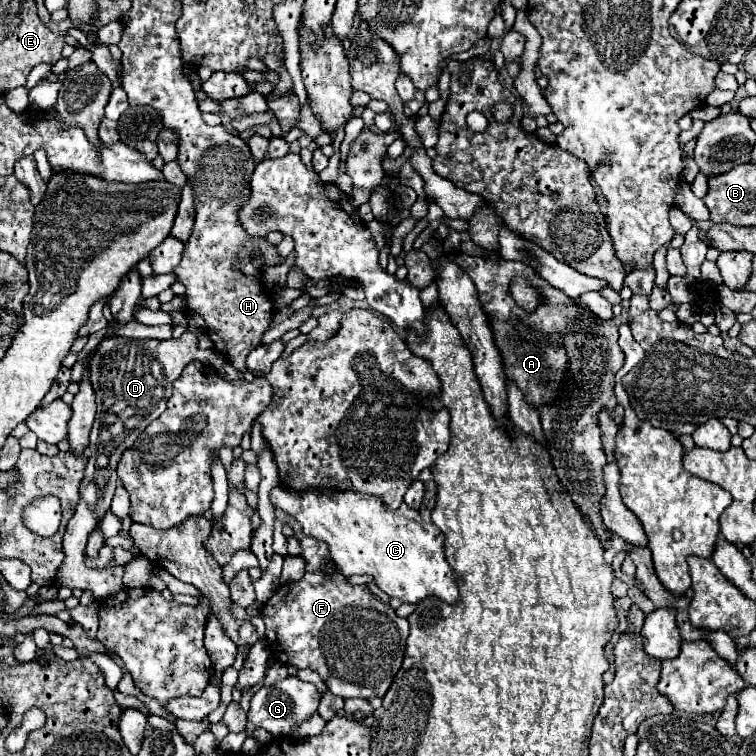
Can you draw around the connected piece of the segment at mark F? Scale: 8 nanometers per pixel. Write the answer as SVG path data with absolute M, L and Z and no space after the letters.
M293 516L287 518L287 524L295 530L297 540L301 542L303 558L307 560L307 572L299 582L279 586L261 610L261 616L267 626L267 646L271 648L271 654L281 664L291 664L295 668L309 668L317 672L323 680L327 676L325 684L335 696L341 698L383 696L389 690L395 674L399 672L405 656L405 640L409 636L407 620L399 618L389 604L373 596L367 586L351 586L337 568L325 574L321 568L327 568L333 562L327 544L311 536L305 536L299 522Z

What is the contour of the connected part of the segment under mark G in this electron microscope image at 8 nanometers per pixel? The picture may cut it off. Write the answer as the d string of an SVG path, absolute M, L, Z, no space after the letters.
M287 676L281 682L275 682L271 686L263 686L255 692L251 698L251 708L247 712L247 734L251 734L255 728L265 728L273 736L287 736L291 734L291 728L305 722L309 716L317 712L319 706L319 694L313 684L301 682L297 676Z

